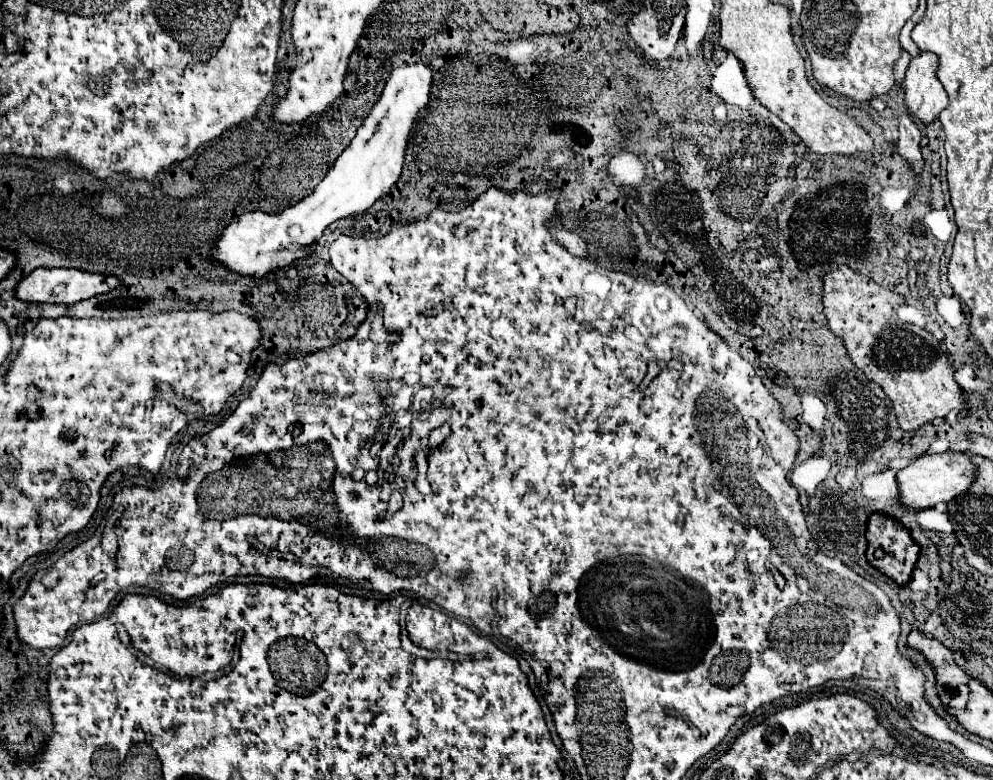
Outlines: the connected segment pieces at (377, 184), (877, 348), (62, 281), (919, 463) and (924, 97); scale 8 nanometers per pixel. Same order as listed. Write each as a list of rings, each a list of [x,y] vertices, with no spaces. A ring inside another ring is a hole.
[[[423,61],[395,69],[389,75],[379,101],[357,129],[351,145],[337,157],[317,187],[281,213],[243,213],[223,231],[221,239],[213,247],[213,261],[219,261],[231,271],[243,275],[263,277],[267,271],[285,267],[295,259],[309,255],[323,229],[335,219],[351,217],[369,209],[395,185],[401,175],[411,129],[417,125],[421,111],[429,105],[433,77],[435,71]]]
[[[847,265],[829,271],[823,281],[823,313],[829,329],[843,337],[855,365],[883,387],[893,403],[899,427],[913,431],[945,417],[949,411],[965,413],[969,411],[969,403],[955,381],[955,367],[949,361],[949,353],[939,351],[939,339],[919,325],[897,319],[897,307],[905,303],[903,295],[879,287]]]
[[[45,267],[45,269],[35,269],[31,275],[23,277],[15,293],[23,301],[37,301],[37,303],[41,301],[41,303],[65,303],[65,305],[73,305],[77,301],[91,299],[95,295],[115,291],[121,285],[123,285],[121,279],[117,279],[115,275],[89,273],[89,271],[65,269],[65,267],[53,267],[53,269],[51,267]]]
[[[937,453],[929,457],[919,457],[915,463],[907,465],[897,473],[899,489],[901,489],[901,503],[911,505],[915,509],[929,509],[937,503],[951,501],[963,491],[971,487],[977,477],[977,467],[969,459],[967,453]]]
[[[919,51],[919,55],[911,59],[903,83],[907,111],[925,125],[931,123],[949,103],[949,95],[937,77],[937,69],[937,55]]]

